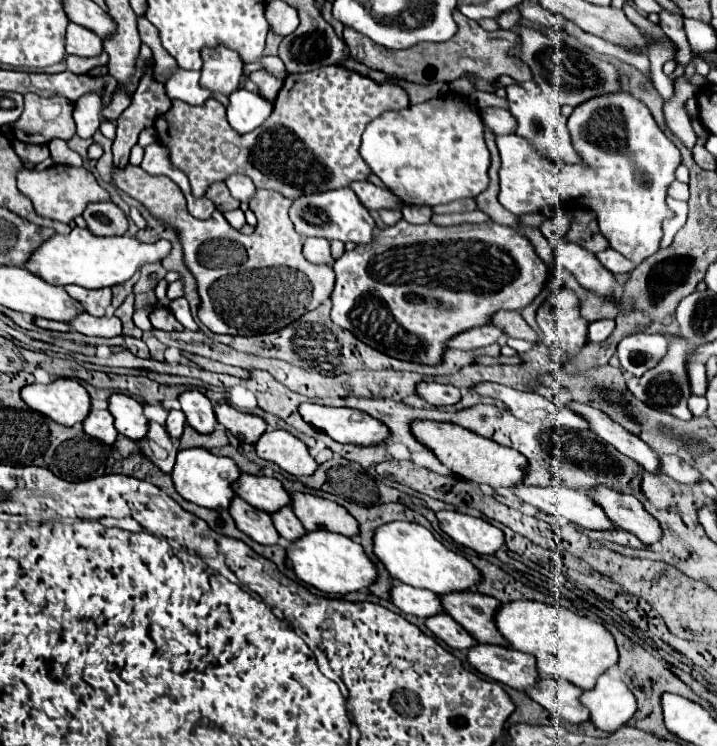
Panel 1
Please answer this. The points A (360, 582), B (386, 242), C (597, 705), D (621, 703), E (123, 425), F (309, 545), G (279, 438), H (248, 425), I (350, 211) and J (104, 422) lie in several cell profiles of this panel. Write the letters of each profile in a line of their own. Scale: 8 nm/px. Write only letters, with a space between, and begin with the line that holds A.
A F
B
C D
E
G
H
I
J

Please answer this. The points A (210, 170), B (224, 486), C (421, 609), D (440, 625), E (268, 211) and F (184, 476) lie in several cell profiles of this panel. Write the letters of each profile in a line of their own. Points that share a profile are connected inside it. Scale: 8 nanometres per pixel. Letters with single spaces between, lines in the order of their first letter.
A
B F
C
D
E

